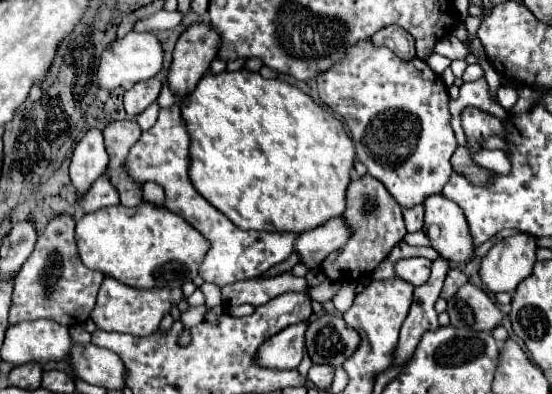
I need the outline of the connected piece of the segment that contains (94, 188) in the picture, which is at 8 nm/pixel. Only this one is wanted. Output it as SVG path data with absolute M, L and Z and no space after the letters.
M103 175L91 185L91 189L87 189L87 193L79 199L77 205L79 205L81 211L91 213L91 211L111 207L111 205L117 205L117 203L119 203L119 195L117 195L115 187L109 183L107 175Z

